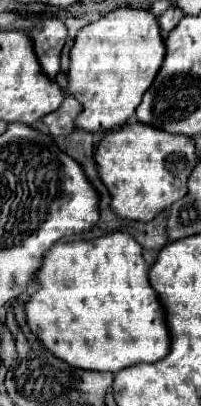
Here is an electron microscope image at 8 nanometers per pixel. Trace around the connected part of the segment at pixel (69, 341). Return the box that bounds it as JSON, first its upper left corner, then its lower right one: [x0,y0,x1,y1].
[25,232,169,372]

